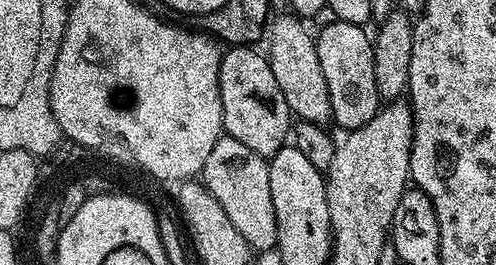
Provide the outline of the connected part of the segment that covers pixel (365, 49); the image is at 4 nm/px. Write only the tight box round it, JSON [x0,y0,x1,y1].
[316,18,380,130]

